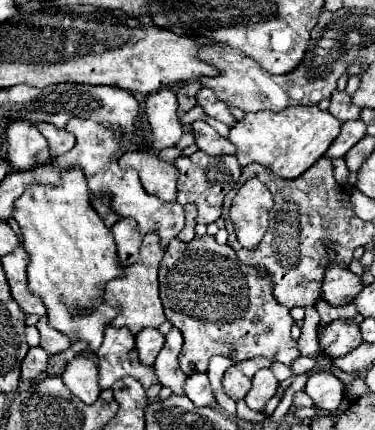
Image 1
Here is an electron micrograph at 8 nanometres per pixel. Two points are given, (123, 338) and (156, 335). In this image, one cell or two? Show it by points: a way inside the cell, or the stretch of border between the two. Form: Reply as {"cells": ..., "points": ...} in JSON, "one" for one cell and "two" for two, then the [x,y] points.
{"cells":"two","points":[[135,335],[136,350],[139,354],[140,362],[143,362],[145,365],[154,365]]}

